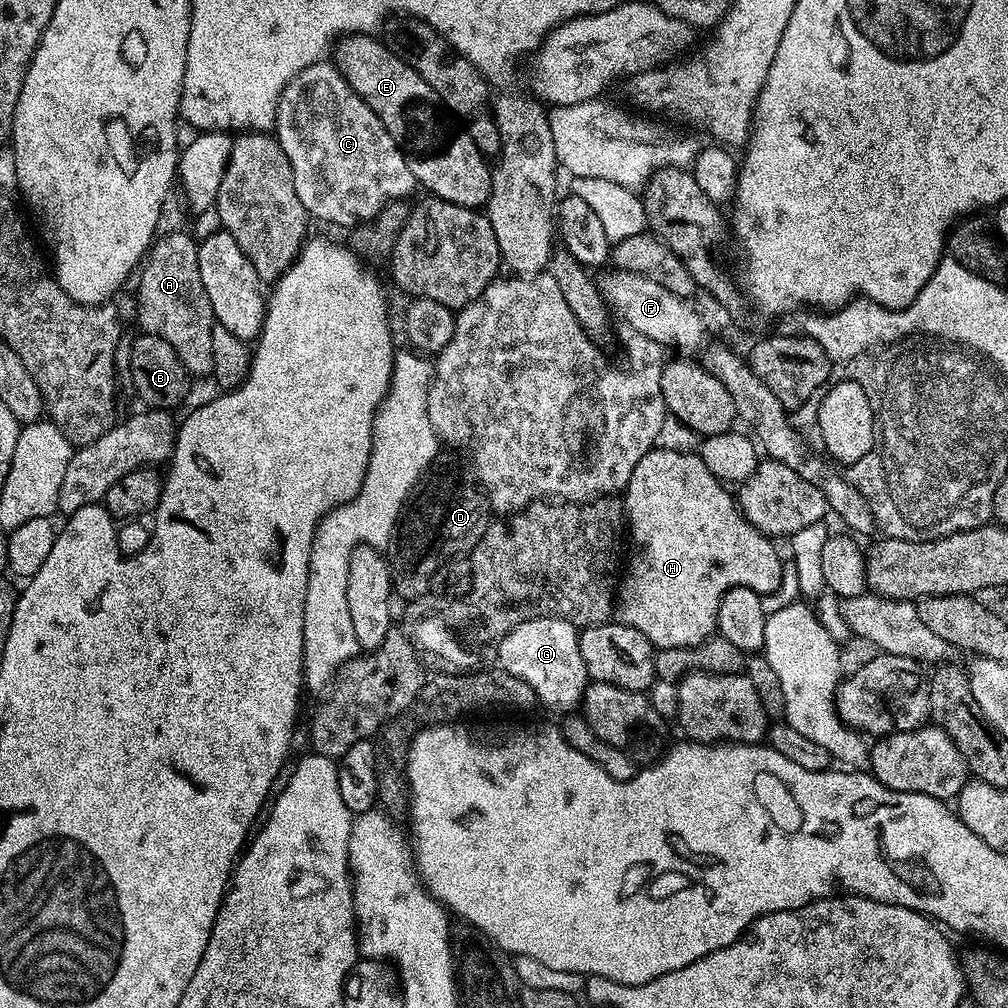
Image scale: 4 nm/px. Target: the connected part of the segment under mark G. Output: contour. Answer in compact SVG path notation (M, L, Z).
M539 616L536 620L522 622L516 628L510 629L498 640L498 664L505 672L514 674L514 678L522 678L530 690L534 690L537 701L548 708L557 708L560 714L568 714L572 708L584 699L584 690L590 683L586 670L586 662L582 662L580 653L580 632L576 625L568 620L559 620L556 616Z

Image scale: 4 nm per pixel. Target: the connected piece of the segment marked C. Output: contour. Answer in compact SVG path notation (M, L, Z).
M319 62L308 69L302 70L282 90L280 101L277 104L274 138L280 143L280 149L283 150L290 162L290 170L294 174L294 194L298 194L298 198L305 210L308 211L309 217L313 221L325 220L328 224L341 224L344 230L351 230L358 224L365 224L366 221L372 220L382 210L382 206L386 206L391 200L402 200L411 197L412 188L415 189L418 183L414 174L411 173L409 157L406 155L404 148L387 132L386 126L379 121L378 114L347 84L346 78L340 73L335 63L326 63Z

